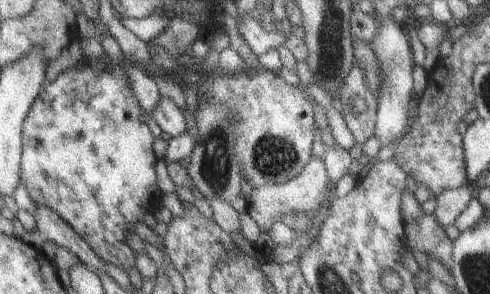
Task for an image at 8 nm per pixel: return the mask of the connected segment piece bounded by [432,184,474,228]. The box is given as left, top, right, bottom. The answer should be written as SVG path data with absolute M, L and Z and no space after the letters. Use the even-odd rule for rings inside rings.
M461 184L454 189L442 190L433 197L435 208L432 215L443 228L454 224L456 216L464 209L464 206L467 206L473 195L474 190L467 184Z

